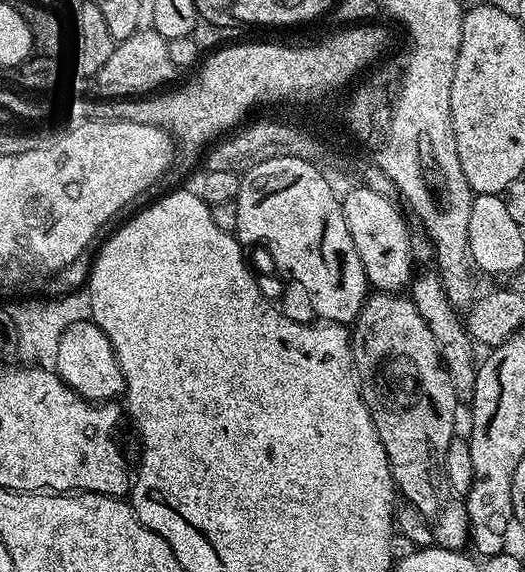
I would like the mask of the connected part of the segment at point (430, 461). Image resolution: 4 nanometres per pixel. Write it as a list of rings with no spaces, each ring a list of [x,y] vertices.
[[[375,292],[363,301],[363,307],[355,317],[349,337],[351,358],[355,361],[355,377],[359,380],[359,390],[363,393],[373,424],[377,428],[377,436],[381,436],[381,444],[389,460],[391,479],[395,481],[396,491],[406,505],[417,508],[417,512],[425,516],[435,537],[434,545],[462,551],[471,537],[467,503],[460,495],[453,492],[445,472],[445,452],[449,452],[451,439],[457,434],[455,430],[457,395],[449,380],[447,366],[437,348],[437,340],[433,340],[433,332],[429,332],[429,324],[421,320],[410,297],[399,292],[393,294]]]

